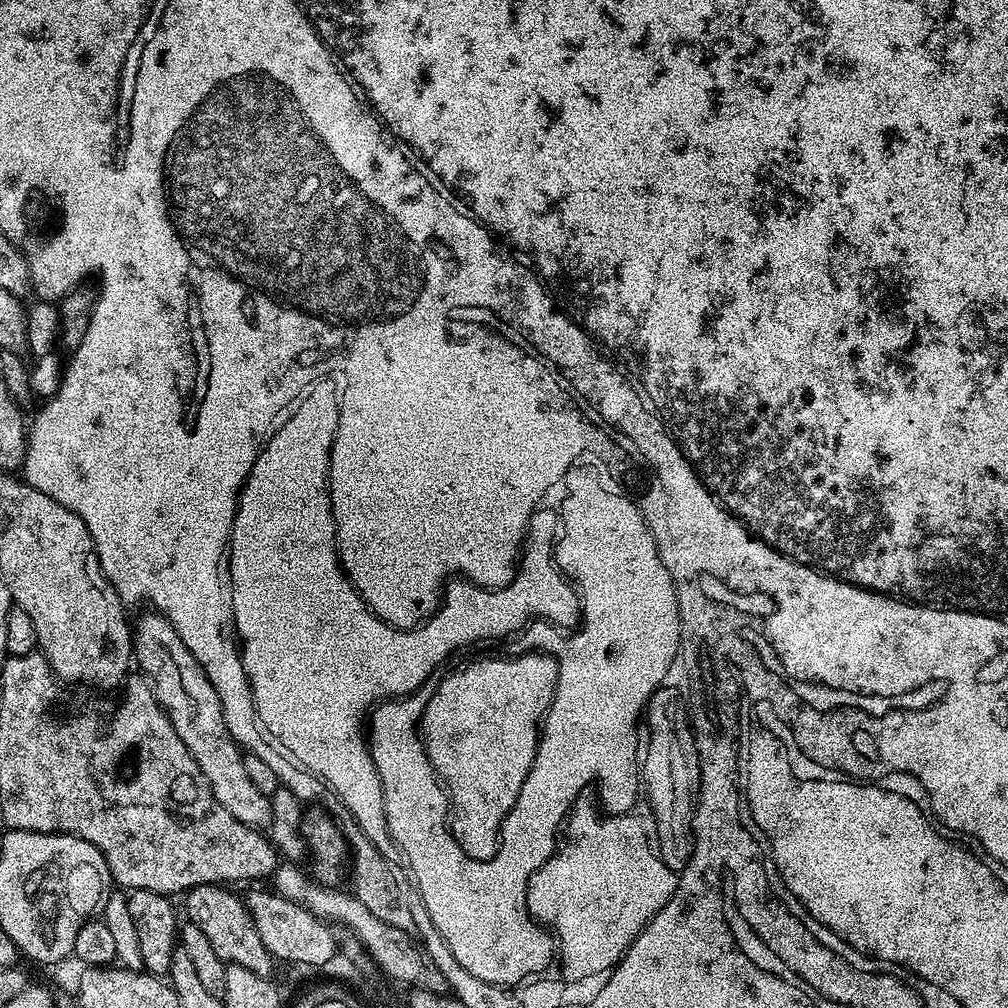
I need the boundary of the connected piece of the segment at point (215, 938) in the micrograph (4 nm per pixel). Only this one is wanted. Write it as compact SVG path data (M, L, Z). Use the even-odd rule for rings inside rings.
M203 884L202 886L194 886L188 889L183 897L184 908L182 904L182 912L186 917L187 923L198 926L198 930L202 930L202 934L206 934L206 939L210 941L210 946L214 950L214 954L218 954L218 958L222 958L225 964L237 964L238 966L246 966L246 970L254 970L254 974L259 976L271 977L274 961L270 950L266 950L266 946L262 946L262 937L258 934L258 926L254 926L254 918L250 914L247 903L243 899L240 900L231 892L231 887L221 886L218 884Z

